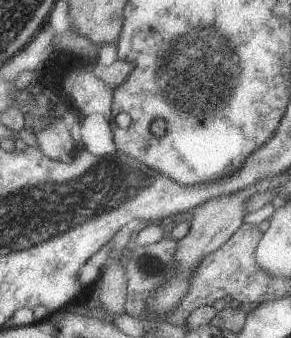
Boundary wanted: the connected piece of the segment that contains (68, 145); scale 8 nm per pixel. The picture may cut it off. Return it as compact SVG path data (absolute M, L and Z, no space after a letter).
M54 119L53 122L43 130L35 133L37 148L48 158L68 162L68 157L73 157L78 150L75 141L62 119Z

